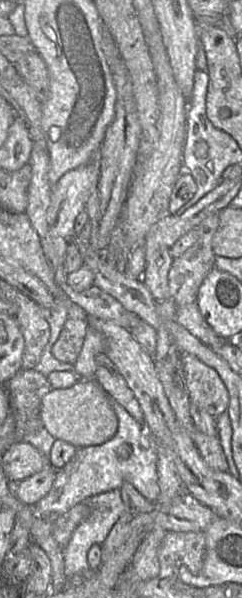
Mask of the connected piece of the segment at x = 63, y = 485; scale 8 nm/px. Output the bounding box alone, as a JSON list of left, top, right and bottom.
[34,397,160,520]

